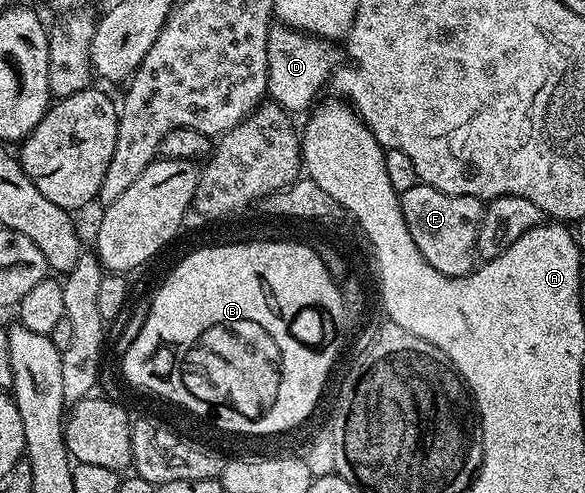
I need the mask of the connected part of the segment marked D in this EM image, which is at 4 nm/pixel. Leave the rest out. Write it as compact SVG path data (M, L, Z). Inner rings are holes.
M272 26L267 45L267 95L290 114L298 115L303 110L306 112L314 104L315 94L324 84L328 84L344 59L344 48L338 42L305 34L288 26Z

